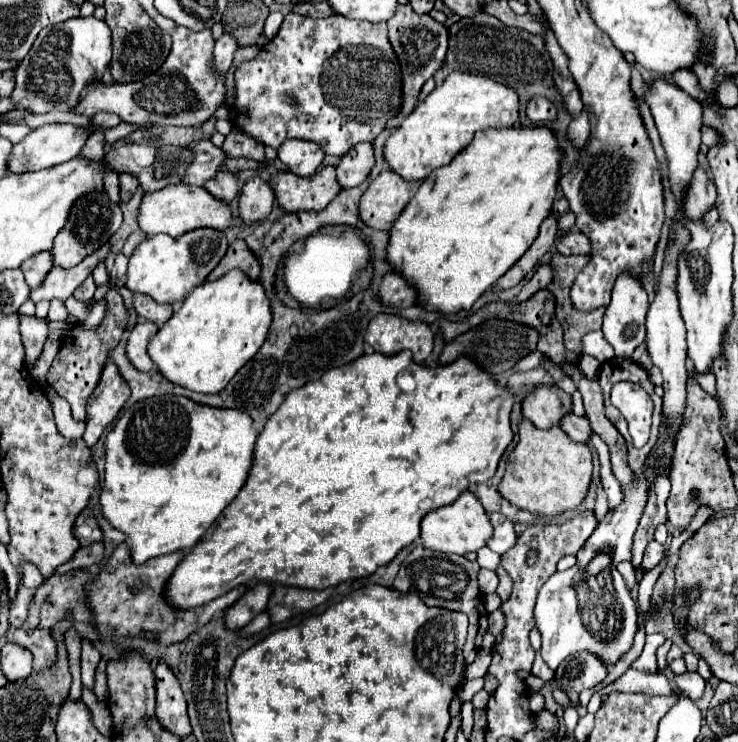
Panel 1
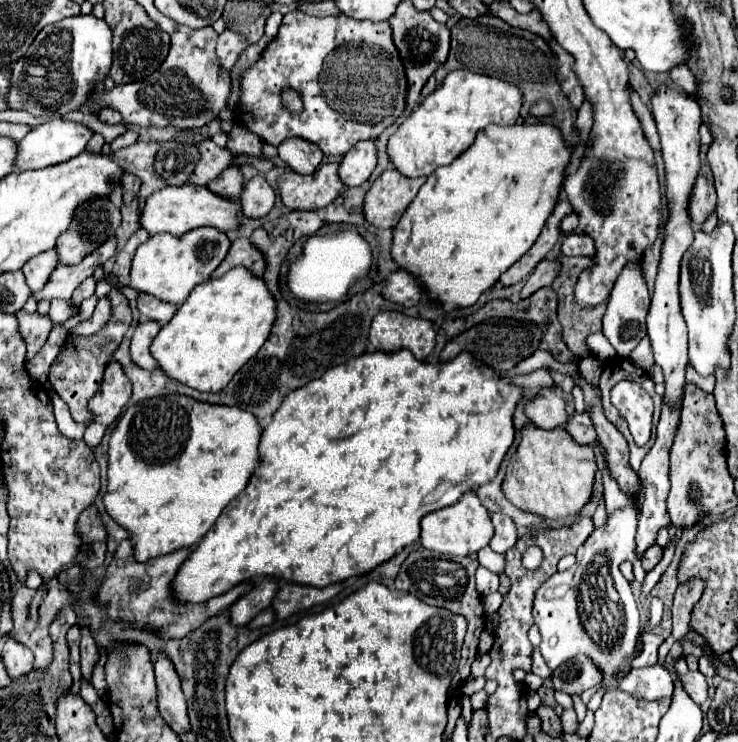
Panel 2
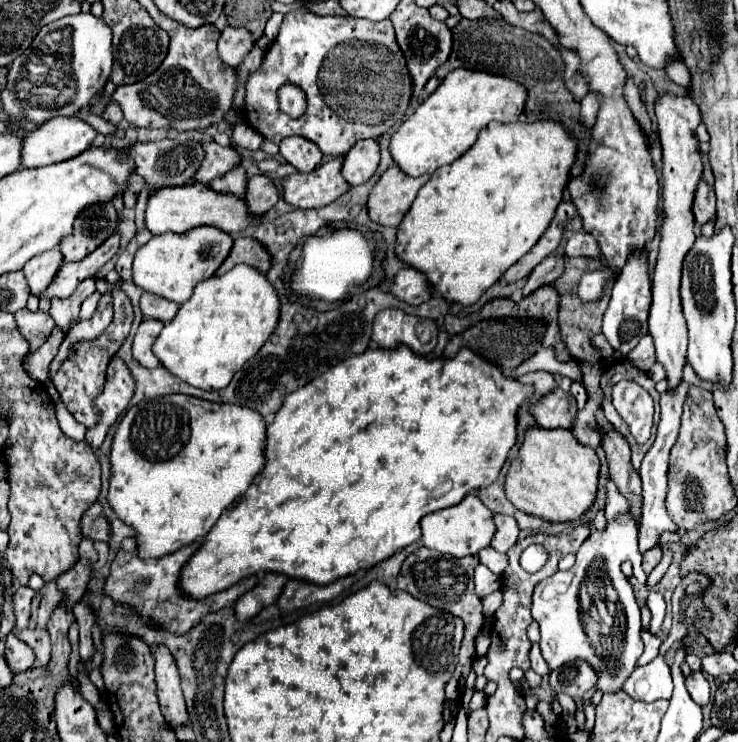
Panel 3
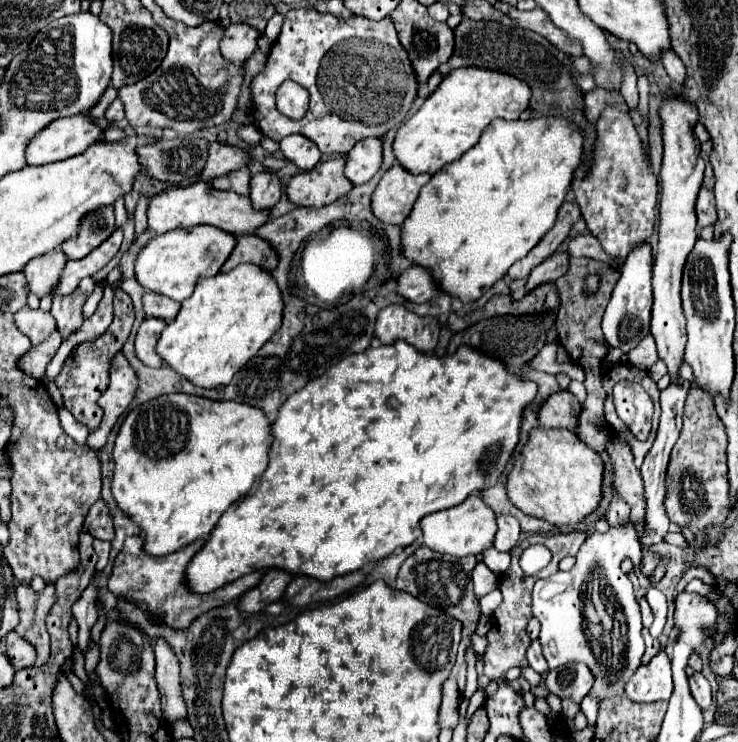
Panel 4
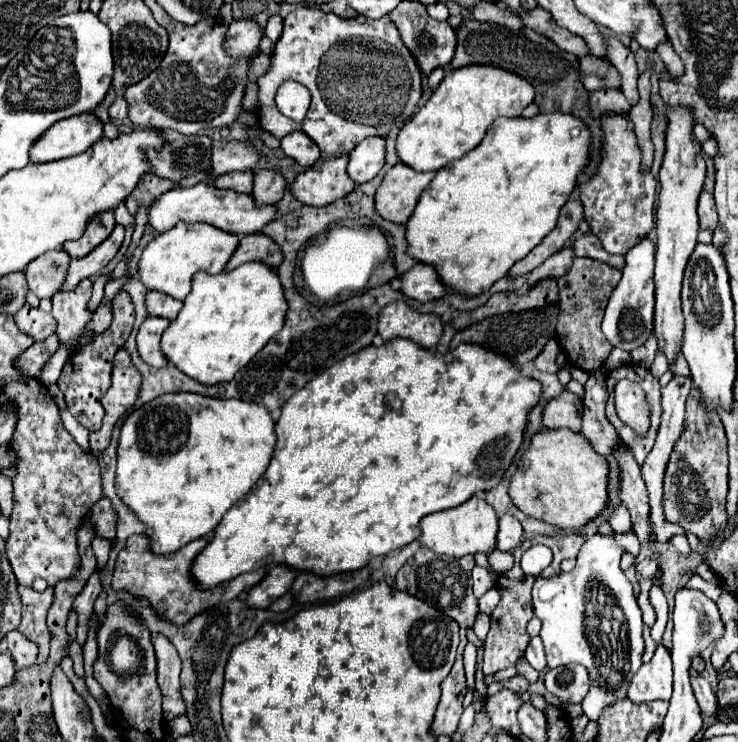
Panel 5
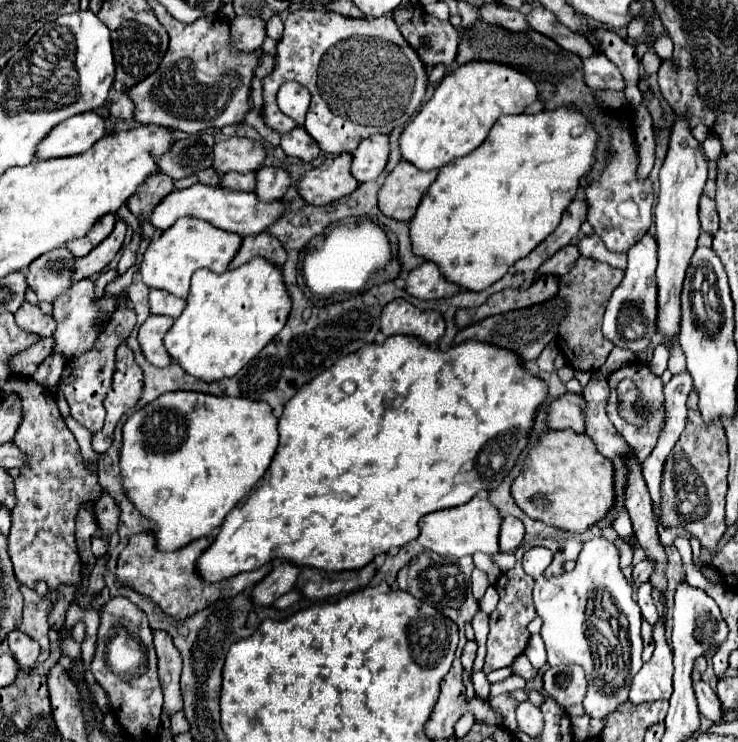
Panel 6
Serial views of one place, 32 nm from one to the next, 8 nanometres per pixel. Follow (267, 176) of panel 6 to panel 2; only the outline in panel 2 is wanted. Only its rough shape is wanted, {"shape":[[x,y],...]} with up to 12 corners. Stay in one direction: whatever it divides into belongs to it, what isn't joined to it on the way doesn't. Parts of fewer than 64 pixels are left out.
{"shape":[[262,176],[244,184],[244,218],[264,218],[276,190]]}

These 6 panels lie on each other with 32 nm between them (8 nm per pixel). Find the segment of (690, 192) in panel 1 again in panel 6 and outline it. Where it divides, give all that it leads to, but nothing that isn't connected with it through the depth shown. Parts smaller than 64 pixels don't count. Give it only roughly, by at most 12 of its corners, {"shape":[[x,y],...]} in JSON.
{"shape":[[710,196],[700,198],[700,226],[704,232],[718,230],[718,212]]}

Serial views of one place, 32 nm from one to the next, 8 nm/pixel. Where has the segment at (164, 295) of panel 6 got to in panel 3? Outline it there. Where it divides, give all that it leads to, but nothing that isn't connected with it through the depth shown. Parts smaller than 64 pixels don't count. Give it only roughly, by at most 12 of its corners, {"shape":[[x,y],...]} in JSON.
{"shape":[[156,294],[140,296],[146,318],[170,322],[178,304]]}

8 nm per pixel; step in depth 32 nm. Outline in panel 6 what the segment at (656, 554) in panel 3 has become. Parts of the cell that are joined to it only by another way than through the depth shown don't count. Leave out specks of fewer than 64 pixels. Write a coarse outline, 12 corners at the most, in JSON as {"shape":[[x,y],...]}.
{"shape":[[652,560],[634,566],[634,584],[640,586],[652,576]]}

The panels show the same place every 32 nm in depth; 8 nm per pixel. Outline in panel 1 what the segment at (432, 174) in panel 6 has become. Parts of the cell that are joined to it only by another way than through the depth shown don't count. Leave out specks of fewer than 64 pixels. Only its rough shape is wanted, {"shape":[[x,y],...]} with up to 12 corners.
{"shape":[[380,172],[360,198],[360,220],[390,230],[422,180]]}

